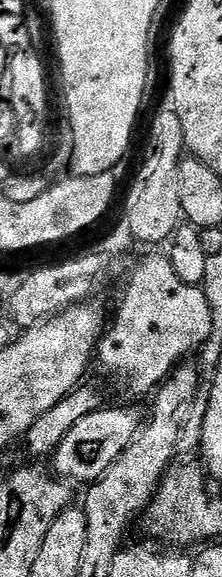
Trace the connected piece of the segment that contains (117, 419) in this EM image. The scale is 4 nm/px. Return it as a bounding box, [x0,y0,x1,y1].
[51,406,142,484]

